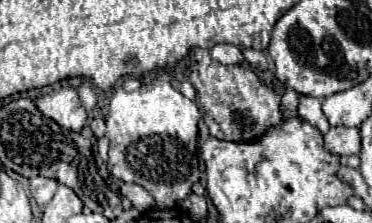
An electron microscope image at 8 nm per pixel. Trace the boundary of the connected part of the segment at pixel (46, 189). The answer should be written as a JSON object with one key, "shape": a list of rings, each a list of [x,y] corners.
{"shape":[[[37,176],[37,178],[29,180],[29,190],[31,190],[31,196],[35,198],[35,202],[39,206],[45,206],[53,198],[53,192],[57,190],[57,182],[51,178]]]}

